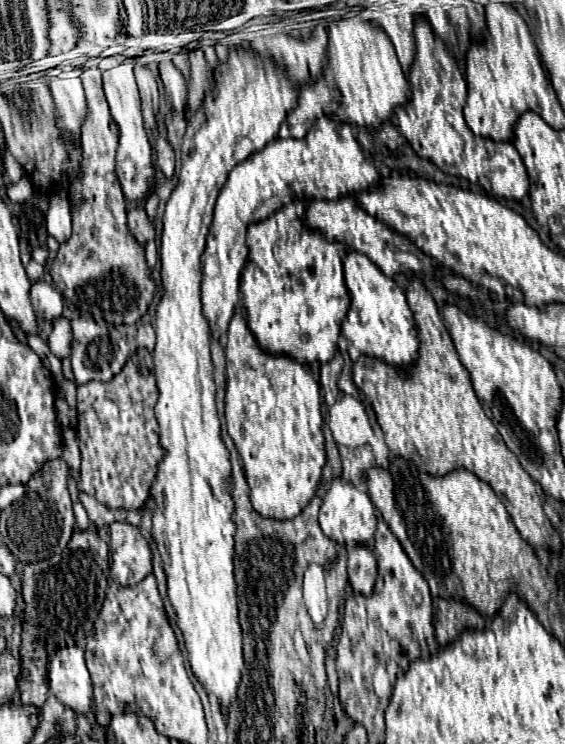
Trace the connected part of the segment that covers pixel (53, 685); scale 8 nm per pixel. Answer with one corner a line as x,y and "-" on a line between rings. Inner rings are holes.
58,650
48,664
48,684
56,700
76,714
88,714
92,706
92,680
82,654

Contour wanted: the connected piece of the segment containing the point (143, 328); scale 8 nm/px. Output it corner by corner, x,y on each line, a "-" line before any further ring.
140,324
138,326
138,336
136,336
138,344
146,350
154,350
154,344
156,344
156,332
152,328
152,324

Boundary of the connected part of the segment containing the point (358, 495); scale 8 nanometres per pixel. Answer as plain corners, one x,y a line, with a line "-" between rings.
334,478
320,508
320,526
324,534
336,540
338,544
346,544
346,542
370,544
376,532
376,516
374,516
374,506
370,496
364,490
356,488
354,484
344,482
342,478

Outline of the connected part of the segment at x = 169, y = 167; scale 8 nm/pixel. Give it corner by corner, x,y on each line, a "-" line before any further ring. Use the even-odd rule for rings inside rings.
158,138
156,140
156,152
158,152
158,164
164,172
166,178
172,178
174,176
174,150
170,148
170,144
164,140
164,138

